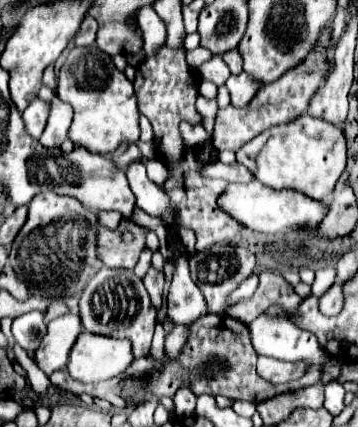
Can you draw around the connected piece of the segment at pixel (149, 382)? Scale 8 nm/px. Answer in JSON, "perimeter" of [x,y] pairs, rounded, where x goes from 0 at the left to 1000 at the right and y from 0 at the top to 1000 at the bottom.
{"perimeter":[[[592,733],[564,738],[559,747],[547,747],[531,761],[525,799],[492,841],[475,841],[458,827],[453,864],[436,864],[436,845],[419,831],[380,841],[374,850],[363,850],[363,859],[341,878],[330,878],[285,902],[279,930],[307,939],[330,958],[358,958],[369,948],[402,944],[408,920],[425,920],[441,934],[453,934],[453,930],[480,934],[503,906],[531,906],[542,916],[542,925],[581,920],[598,930],[626,925],[648,939],[687,934],[704,944],[726,944],[726,939],[743,939],[760,925],[777,925],[788,916],[838,911],[838,906],[860,906],[860,902],[888,897],[899,883],[899,864],[905,864],[899,855],[872,855],[827,892],[816,892],[804,902],[760,902],[715,874],[715,836],[721,831],[715,831],[715,817],[704,813],[698,775],[676,752],[637,742],[637,738],[592,738]]]}

